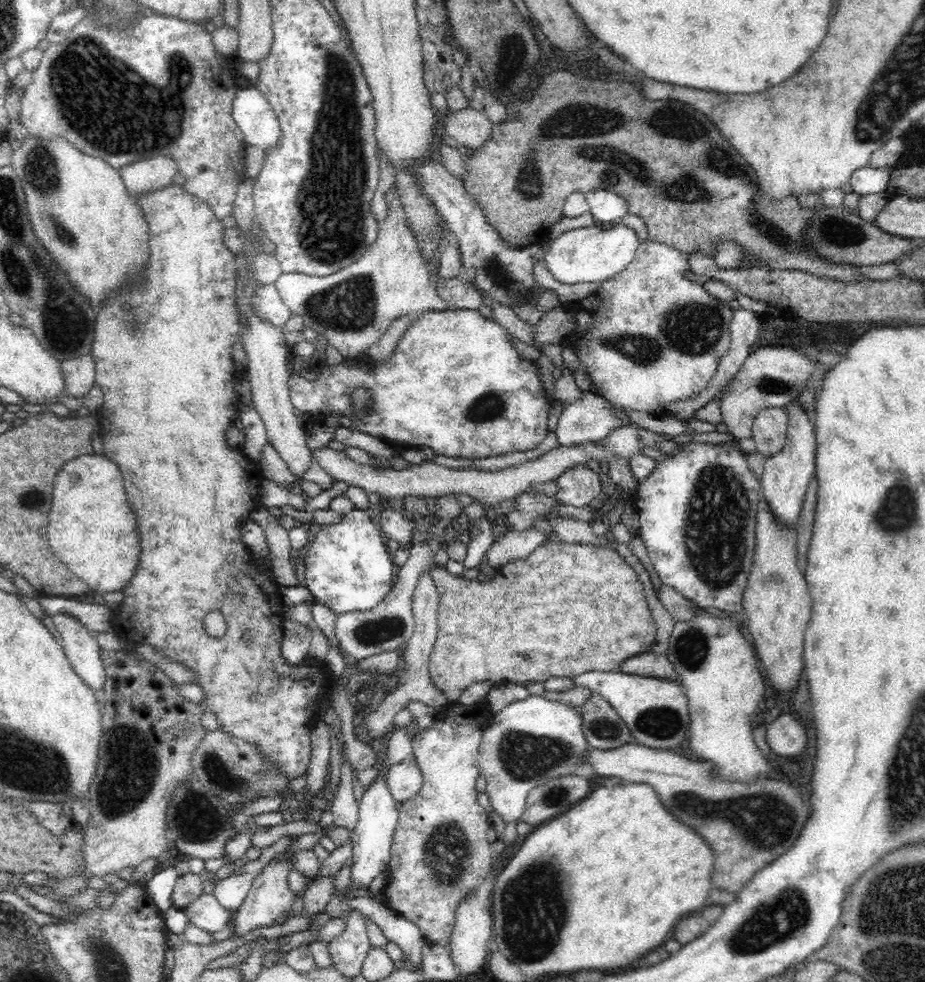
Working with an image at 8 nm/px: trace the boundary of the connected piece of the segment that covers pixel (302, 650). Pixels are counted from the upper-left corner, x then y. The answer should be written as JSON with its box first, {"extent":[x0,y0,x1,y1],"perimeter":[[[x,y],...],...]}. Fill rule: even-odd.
{"extent":[280,619,310,667],"perimeter":[[[283,619],[283,641],[280,653],[286,665],[297,667],[309,657],[310,629],[306,625]]]}

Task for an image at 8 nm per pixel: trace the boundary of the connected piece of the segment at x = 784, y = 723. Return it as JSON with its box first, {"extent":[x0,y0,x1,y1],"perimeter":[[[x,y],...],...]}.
{"extent":[765,712,806,756],"perimeter":[[[782,712],[770,724],[766,725],[765,742],[770,754],[794,756],[800,754],[806,746],[806,730],[796,714]]]}

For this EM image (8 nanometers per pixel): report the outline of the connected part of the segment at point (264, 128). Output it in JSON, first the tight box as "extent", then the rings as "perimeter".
{"extent":[232,88,280,151],"perimeter":[[[256,88],[238,89],[232,100],[232,118],[242,131],[243,140],[252,146],[257,146],[263,151],[268,150],[280,140],[280,125],[268,101]]]}

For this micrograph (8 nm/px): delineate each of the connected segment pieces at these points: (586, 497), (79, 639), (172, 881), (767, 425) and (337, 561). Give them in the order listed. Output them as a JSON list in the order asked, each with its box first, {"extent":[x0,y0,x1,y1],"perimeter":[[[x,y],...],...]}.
[{"extent":[556,467,602,509],"perimeter":[[[572,467],[563,472],[556,482],[560,487],[557,498],[566,506],[586,509],[596,498],[602,496],[602,483],[590,467]]]},{"extent":[53,613,105,691],"perimeter":[[[59,613],[53,616],[56,630],[60,633],[62,641],[59,642],[62,645],[63,651],[72,665],[72,668],[76,671],[76,674],[94,691],[98,688],[103,688],[105,684],[105,666],[101,657],[101,647],[98,645],[98,641],[91,635],[90,630],[80,621],[70,615]]]},{"extent":[144,866,178,912],"perimeter":[[[173,866],[155,870],[152,877],[144,883],[144,887],[150,895],[150,899],[156,904],[160,912],[166,912],[174,907],[172,896],[178,880],[178,873]]]},{"extent":[753,407,790,459],"perimeter":[[[770,407],[762,409],[753,424],[753,440],[757,452],[767,459],[784,448],[790,419],[785,409]]]},{"extent":[305,509,395,616],"perimeter":[[[352,509],[342,514],[338,523],[318,527],[310,544],[305,563],[307,589],[318,604],[338,616],[366,612],[389,596],[395,583],[392,560],[382,538],[384,534],[366,510]]]}]

